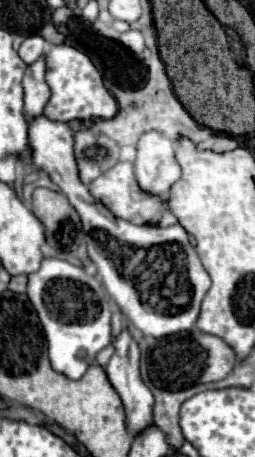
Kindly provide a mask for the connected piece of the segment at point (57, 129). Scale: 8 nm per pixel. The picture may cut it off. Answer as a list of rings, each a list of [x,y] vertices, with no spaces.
[[[45,114],[35,116],[29,120],[29,148],[33,148],[29,162],[45,172],[79,212],[89,258],[97,266],[97,274],[105,290],[121,308],[127,322],[153,338],[193,328],[211,280],[191,246],[185,228],[181,224],[169,228],[135,226],[113,216],[101,202],[97,202],[77,176],[73,130],[69,124],[49,120]]]

